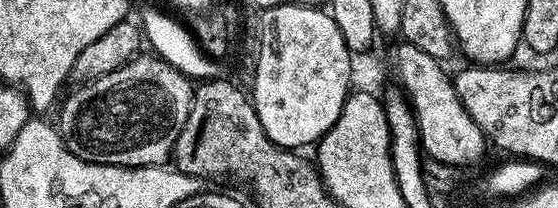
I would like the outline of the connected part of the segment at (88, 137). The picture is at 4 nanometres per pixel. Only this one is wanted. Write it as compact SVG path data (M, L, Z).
M155 54L146 55L135 56L112 74L79 83L78 89L66 101L61 101L63 104L62 109L61 104L57 109L56 127L72 154L93 164L119 164L121 168L152 168L165 165L171 159L176 138L180 130L184 130L184 122L188 122L188 114L192 110L195 85L189 76L168 61Z

